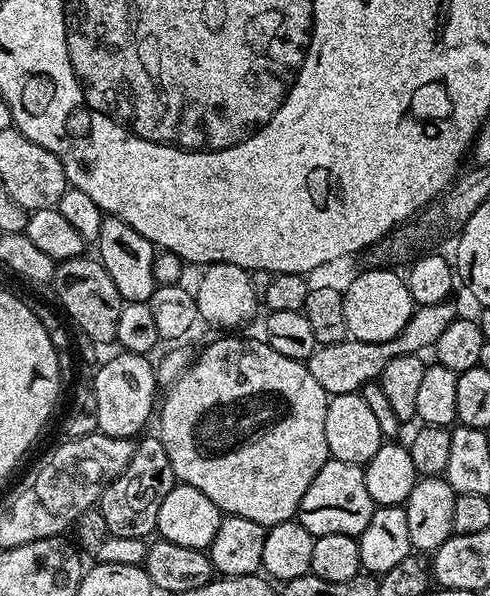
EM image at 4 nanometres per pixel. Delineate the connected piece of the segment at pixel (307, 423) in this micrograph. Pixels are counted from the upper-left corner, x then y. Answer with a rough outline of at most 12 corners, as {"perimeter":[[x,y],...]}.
{"perimeter":[[224,334],[172,381],[179,483],[265,526],[330,459],[307,363]]}

